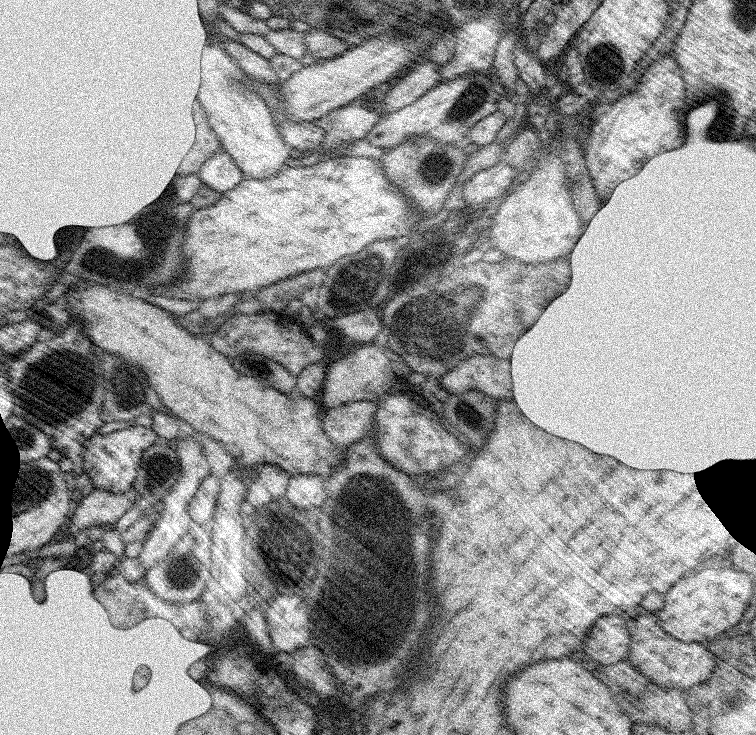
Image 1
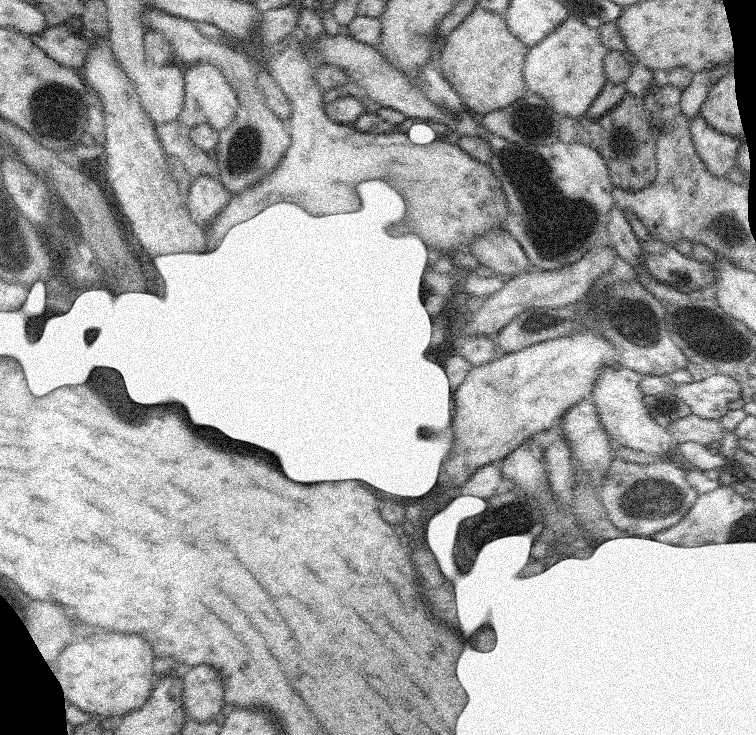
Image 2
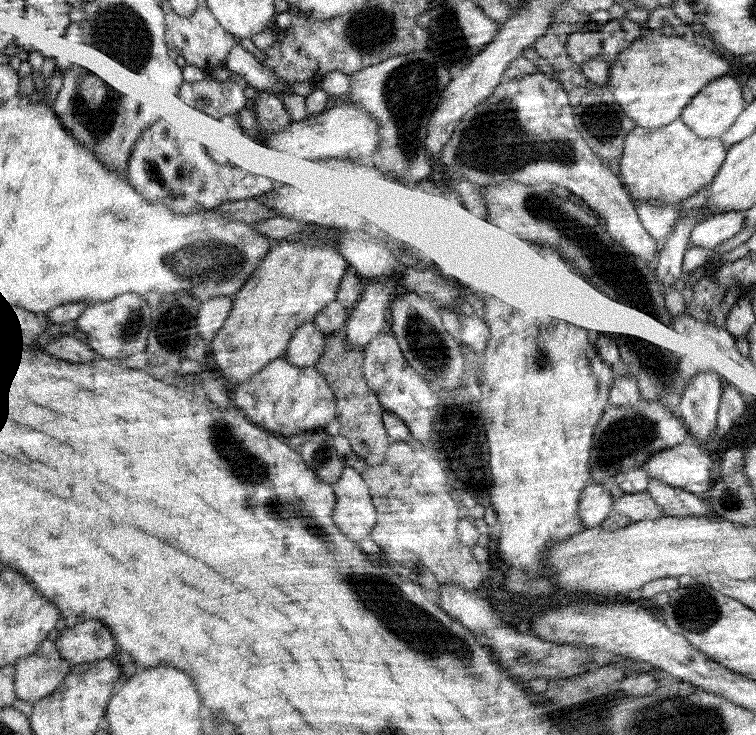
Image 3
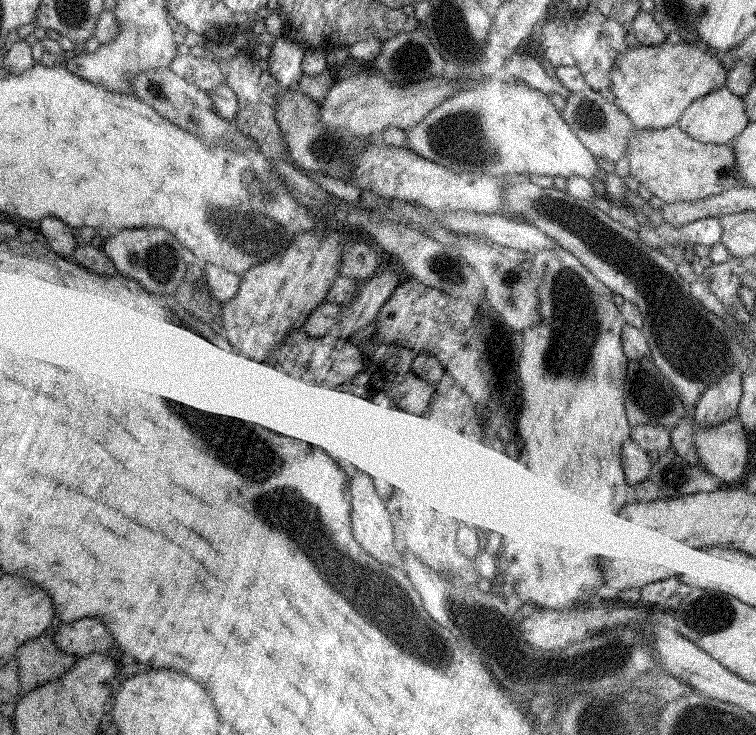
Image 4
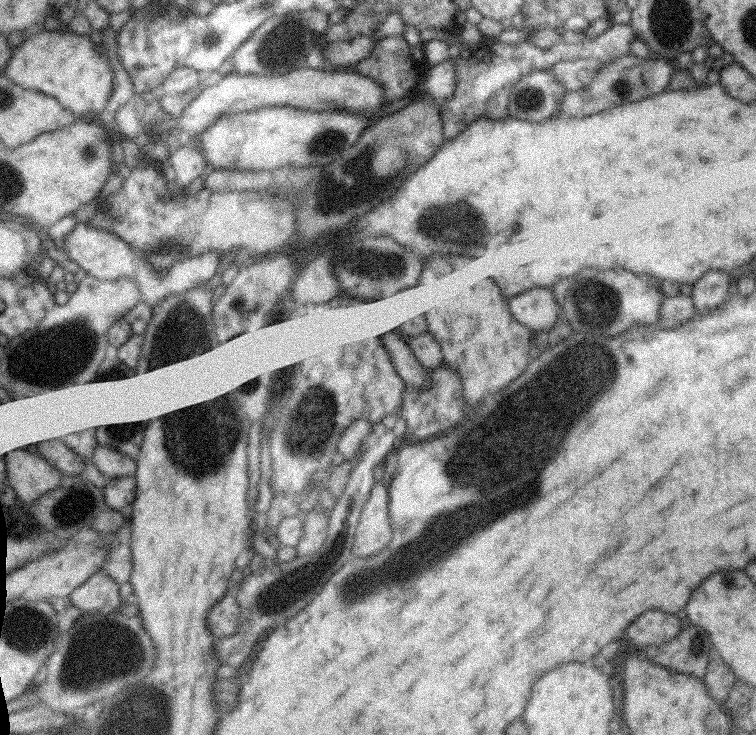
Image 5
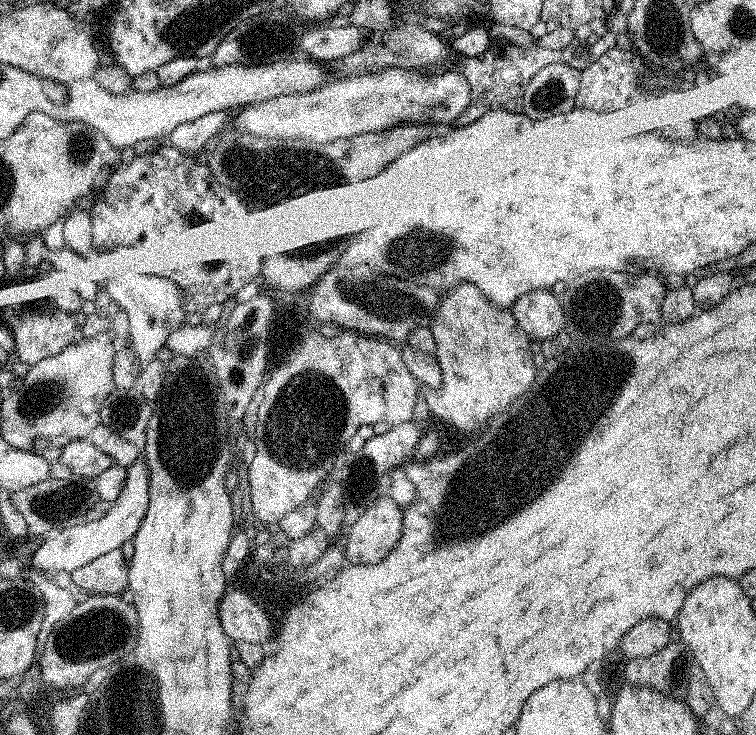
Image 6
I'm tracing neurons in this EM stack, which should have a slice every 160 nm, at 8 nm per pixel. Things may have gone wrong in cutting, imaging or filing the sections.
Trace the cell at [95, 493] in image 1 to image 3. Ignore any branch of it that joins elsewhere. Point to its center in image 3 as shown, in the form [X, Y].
[270, 116]

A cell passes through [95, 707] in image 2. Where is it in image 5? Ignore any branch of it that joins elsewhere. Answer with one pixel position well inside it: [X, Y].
[568, 720]

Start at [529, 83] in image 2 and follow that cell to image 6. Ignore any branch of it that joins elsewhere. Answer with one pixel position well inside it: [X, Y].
[44, 40]

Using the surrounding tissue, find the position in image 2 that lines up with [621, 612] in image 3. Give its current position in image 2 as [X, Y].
[91, 176]

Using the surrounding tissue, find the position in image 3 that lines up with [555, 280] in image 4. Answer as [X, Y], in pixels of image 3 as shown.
[533, 343]

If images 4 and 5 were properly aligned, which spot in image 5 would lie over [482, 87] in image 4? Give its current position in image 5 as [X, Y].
[269, 97]

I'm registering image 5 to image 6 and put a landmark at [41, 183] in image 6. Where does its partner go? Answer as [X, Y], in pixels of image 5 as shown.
[34, 190]

